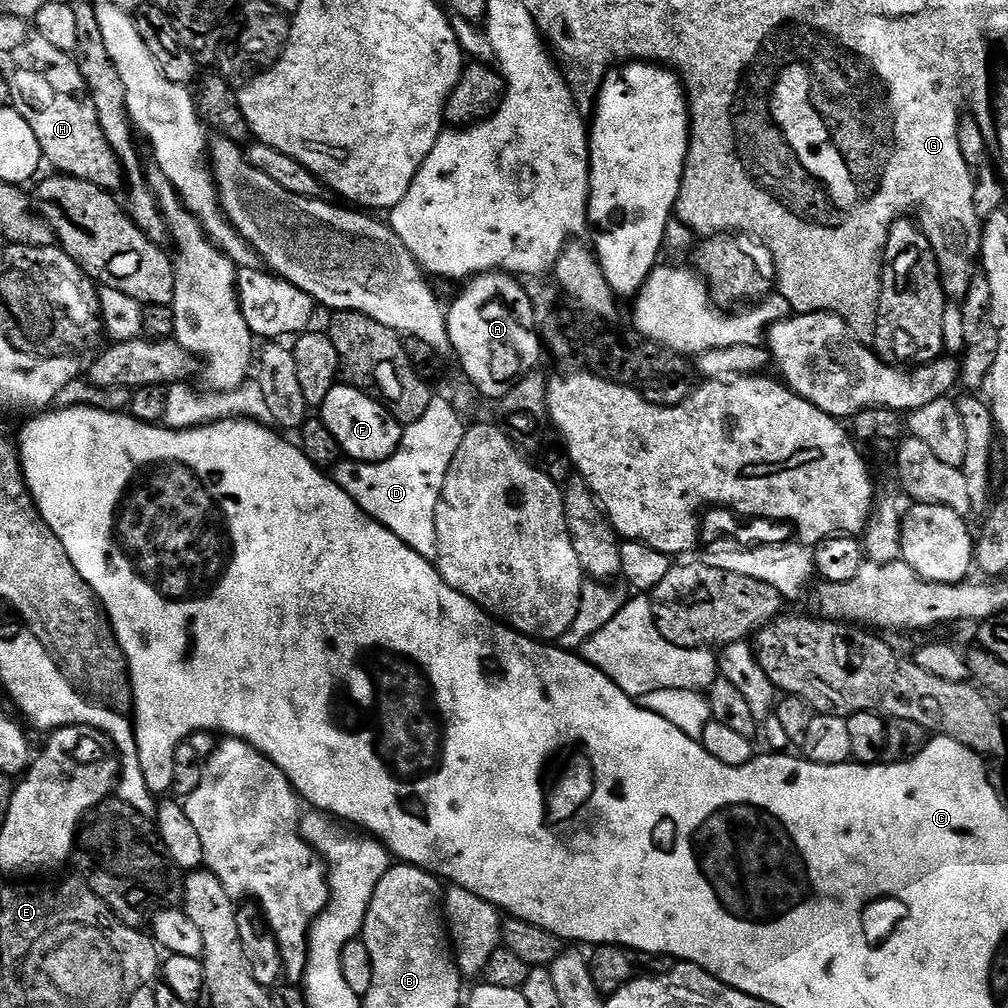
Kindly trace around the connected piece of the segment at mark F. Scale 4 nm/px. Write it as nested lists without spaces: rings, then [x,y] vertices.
[[[338,382],[330,394],[326,394],[320,403],[318,416],[323,420],[326,430],[338,438],[341,453],[352,462],[379,464],[382,460],[389,460],[404,436],[400,421],[375,396],[369,396],[364,389],[353,388],[347,382]]]

